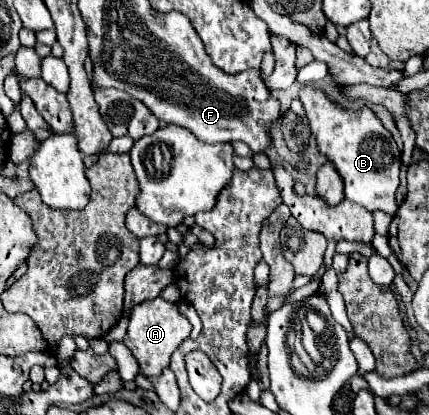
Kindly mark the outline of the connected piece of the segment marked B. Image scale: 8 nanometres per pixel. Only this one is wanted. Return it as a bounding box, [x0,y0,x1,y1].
[299,84,399,216]

